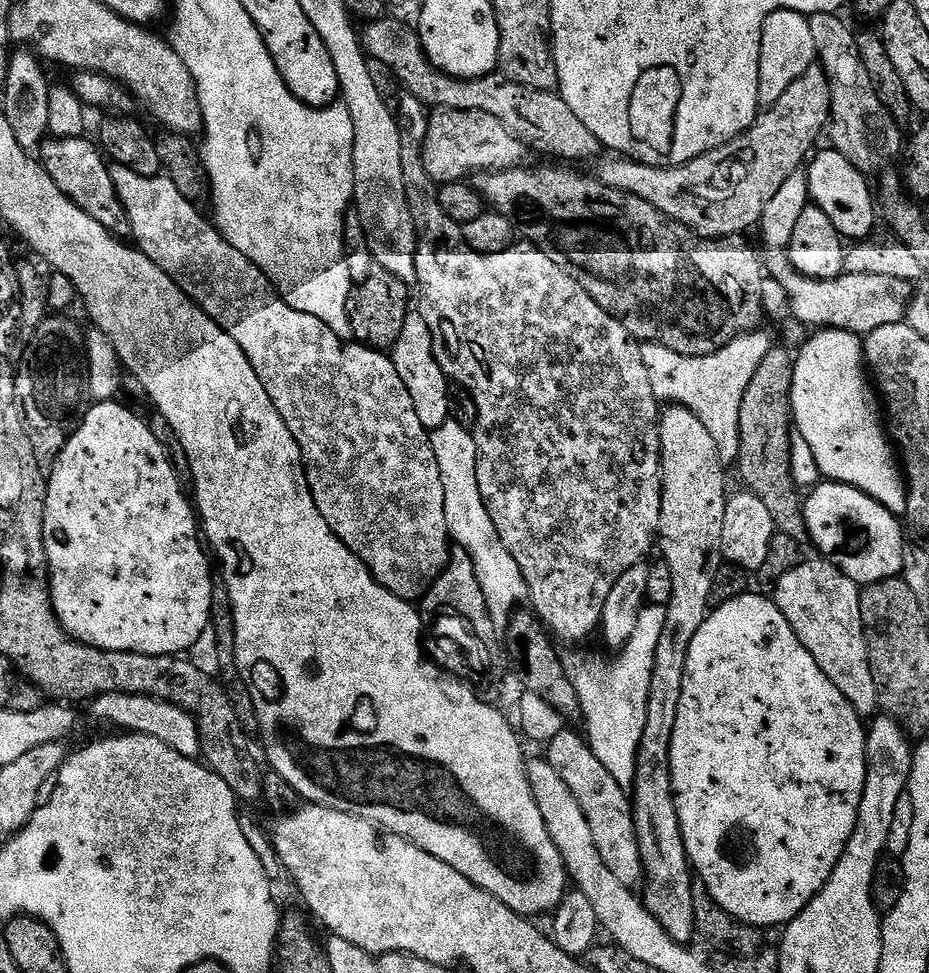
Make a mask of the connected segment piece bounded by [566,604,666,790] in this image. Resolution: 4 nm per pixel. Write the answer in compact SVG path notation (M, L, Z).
M648 604L640 612L630 642L619 649L613 664L607 664L600 656L587 656L576 652L567 657L568 677L574 682L580 699L583 723L596 728L594 747L598 762L614 774L614 782L624 789L631 789L636 773L636 755L642 742L642 730L646 730L646 708L650 702L650 686L654 674L654 660L658 654L658 642L666 627L666 607Z

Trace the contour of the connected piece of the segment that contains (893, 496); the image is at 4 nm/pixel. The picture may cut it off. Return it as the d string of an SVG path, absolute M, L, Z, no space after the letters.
M837 328L816 330L811 335L801 346L800 357L797 355L792 365L792 418L795 431L802 438L806 438L806 443L814 454L814 462L818 462L820 467L821 477L857 488L886 506L886 510L890 510L895 516L903 517L908 511L906 480L894 451L889 429L882 419L877 393L866 371L861 337Z

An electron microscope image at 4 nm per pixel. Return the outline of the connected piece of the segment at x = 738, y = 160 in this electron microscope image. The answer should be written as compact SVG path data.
M813 66L806 70L806 74L802 74L802 78L798 78L798 82L794 82L794 86L790 86L790 90L782 94L782 98L778 98L778 102L767 105L742 135L735 136L730 142L690 162L674 164L670 168L655 168L627 158L601 159L598 178L614 190L629 192L650 202L650 206L654 206L659 212L686 226L705 240L736 238L744 234L740 232L746 231L747 228L755 229L759 225L766 205L770 203L770 198L774 198L774 194L778 194L782 182L786 182L786 178L805 167L813 151L812 143L827 129L831 114L830 82L823 68Z

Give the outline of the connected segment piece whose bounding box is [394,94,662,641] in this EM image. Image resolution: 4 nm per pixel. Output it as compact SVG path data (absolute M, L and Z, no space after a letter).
M404 94L399 97L398 103L395 105L396 122L400 126L400 137L402 138L402 178L406 178L406 190L408 191L408 201L410 202L410 210L416 219L417 233L422 234L416 250L416 279L415 283L420 284L420 305L418 311L422 318L426 318L426 326L430 326L430 334L434 342L434 358L438 358L438 366L443 370L445 376L453 385L461 384L466 391L472 395L472 400L476 403L476 428L474 427L474 435L476 437L476 473L478 474L478 490L484 499L486 510L490 514L490 518L494 522L494 526L498 530L498 534L502 538L502 542L506 546L506 550L510 550L510 554L514 558L514 562L518 562L518 570L522 570L522 578L528 587L528 597L531 607L534 609L540 621L544 623L544 627L557 641L560 640L584 640L593 631L599 629L600 619L602 618L602 610L606 606L606 598L610 595L610 590L614 587L614 582L626 570L634 566L636 563L642 563L646 560L647 552L654 548L658 540L660 530L660 511L662 510L662 486L660 485L660 417L662 415L661 401L656 399L654 389L651 386L650 376L647 374L646 365L642 360L640 353L640 344L632 339L632 335L626 330L626 326L622 326L622 322L618 322L606 310L602 310L602 306L598 306L598 302L594 302L594 298L590 298L590 294L584 288L576 283L575 279L553 257L543 252L538 246L533 246L527 242L517 243L511 248L502 250L498 254L486 254L483 256L481 252L476 252L467 246L459 246L460 248L452 248L456 244L456 240L452 235L457 235L457 225L453 224L450 217L445 214L440 205L439 199L433 193L437 191L437 184L432 181L430 174L426 174L426 166L422 159L422 150L424 149L424 139L426 138L426 130L430 119L429 109L418 98Z

